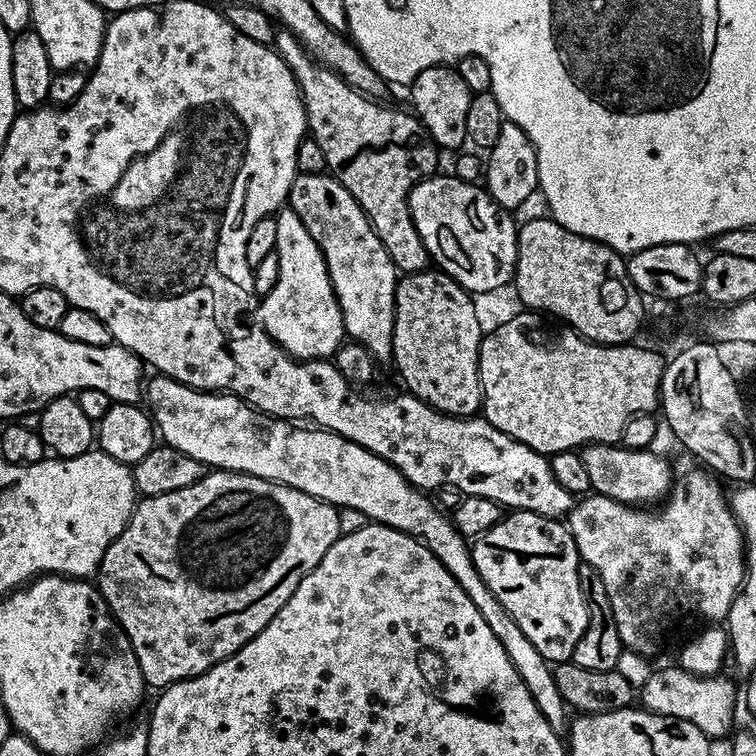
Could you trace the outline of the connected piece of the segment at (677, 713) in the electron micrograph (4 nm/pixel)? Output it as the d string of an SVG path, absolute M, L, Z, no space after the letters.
M679 666L657 667L646 679L646 684L638 689L638 700L649 712L694 722L694 726L709 738L726 735L736 720L736 684L724 674L695 676Z

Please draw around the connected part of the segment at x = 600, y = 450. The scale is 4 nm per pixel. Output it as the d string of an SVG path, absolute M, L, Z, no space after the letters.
M586 444L579 449L595 495L637 506L652 506L663 501L674 483L671 466L652 452L654 451L630 449L620 444Z

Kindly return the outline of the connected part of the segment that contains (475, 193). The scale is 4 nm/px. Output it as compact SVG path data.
M433 174L412 187L408 195L408 209L417 234L422 238L431 263L439 271L452 277L461 288L475 294L480 291L493 290L496 286L509 283L516 274L516 234L517 221L512 221L513 213L500 208L479 183L462 182L454 174L440 176Z

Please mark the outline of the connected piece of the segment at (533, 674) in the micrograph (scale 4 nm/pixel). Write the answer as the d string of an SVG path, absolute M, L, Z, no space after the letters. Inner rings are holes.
M156 374L153 377L145 385L144 396L150 404L148 408L153 423L169 447L182 450L190 458L197 458L214 470L246 472L254 477L293 486L339 509L354 510L373 523L405 532L427 546L438 562L446 566L458 586L466 590L478 614L486 618L486 626L494 630L494 638L502 642L514 670L518 670L518 678L526 682L526 690L530 690L534 706L542 710L546 722L550 722L557 734L567 733L570 709L562 694L558 694L553 665L545 656L538 654L538 646L522 634L522 626L510 618L502 602L498 602L486 582L482 582L474 566L469 541L447 515L443 516L435 508L425 491L413 487L393 464L328 429L267 416L232 393L206 392L168 376Z

